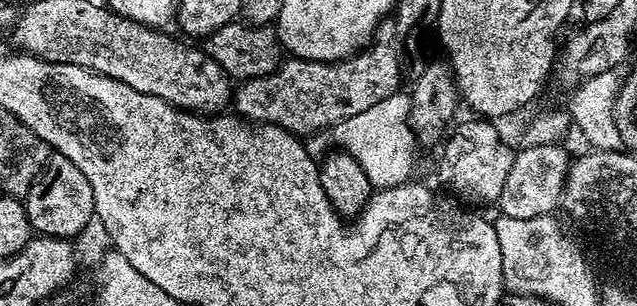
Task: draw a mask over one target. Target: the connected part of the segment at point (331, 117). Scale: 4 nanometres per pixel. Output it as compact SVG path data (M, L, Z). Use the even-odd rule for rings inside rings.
M381 28L370 45L337 62L286 57L273 74L244 79L232 95L232 109L237 109L234 111L250 123L282 126L298 136L313 134L316 130L328 131L402 89L401 46L403 50L403 38L401 42L399 35L388 34Z

